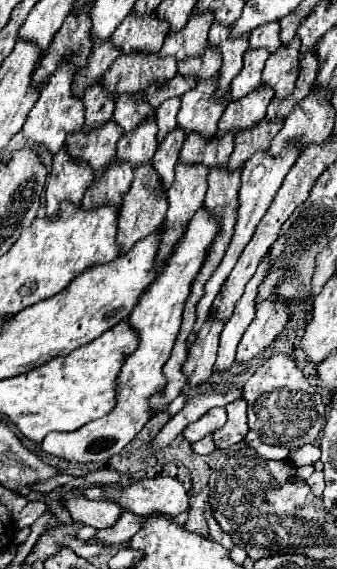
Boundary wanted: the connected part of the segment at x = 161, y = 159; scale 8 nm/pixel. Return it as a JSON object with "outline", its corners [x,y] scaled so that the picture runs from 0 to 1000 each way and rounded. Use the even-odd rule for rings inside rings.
{"outline":[[[522,221],[516,232],[499,232],[493,246],[481,246],[463,260],[451,288],[475,309],[475,323],[487,327],[487,334],[499,334],[504,323],[516,320],[516,292],[528,285],[528,267],[546,253],[546,243],[552,243],[552,236],[540,232],[540,225]]]}

